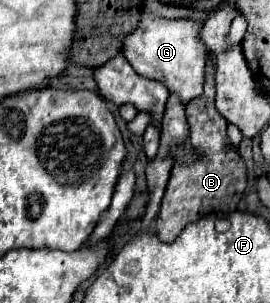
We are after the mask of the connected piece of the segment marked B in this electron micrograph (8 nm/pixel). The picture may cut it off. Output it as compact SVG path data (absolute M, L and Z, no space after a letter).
M207 63L205 71L205 91L201 97L195 97L187 103L187 121L191 125L189 145L197 151L197 161L177 163L171 171L165 197L161 203L159 219L155 231L161 241L173 241L187 223L197 221L203 213L213 213L221 209L221 213L229 213L237 209L241 195L245 193L247 175L245 161L239 151L231 145L227 137L227 121L215 107L215 63Z

